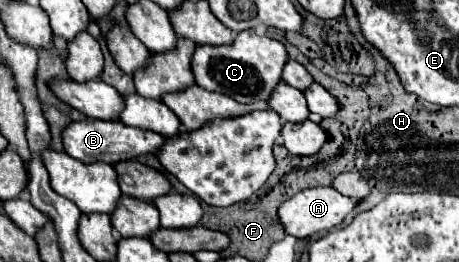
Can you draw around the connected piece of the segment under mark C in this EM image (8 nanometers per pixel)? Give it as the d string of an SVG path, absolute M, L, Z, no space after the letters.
M243 30L235 36L229 46L209 46L197 44L191 56L191 70L195 82L211 92L221 92L241 104L251 104L253 100L269 100L273 86L281 80L281 70L287 62L285 46L273 38L259 36L255 30Z

